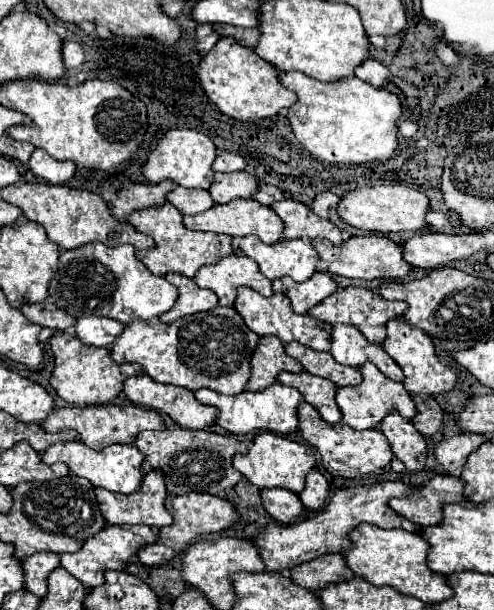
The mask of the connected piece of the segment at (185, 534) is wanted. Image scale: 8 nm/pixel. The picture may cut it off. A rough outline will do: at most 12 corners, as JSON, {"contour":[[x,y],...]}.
{"contour":[[211,493],[167,497],[173,525],[139,551],[163,565],[205,533],[239,521],[227,499]]}

